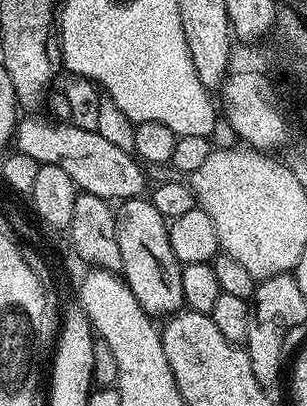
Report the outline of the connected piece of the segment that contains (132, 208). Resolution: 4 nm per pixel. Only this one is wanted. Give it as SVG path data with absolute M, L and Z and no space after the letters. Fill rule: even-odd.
M133 198L119 201L115 209L118 250L122 250L122 279L128 283L134 298L153 318L175 314L184 308L181 264L170 250L169 221L154 210L151 199ZM161 315L161 316L160 316ZM160 316L160 317L159 317Z

